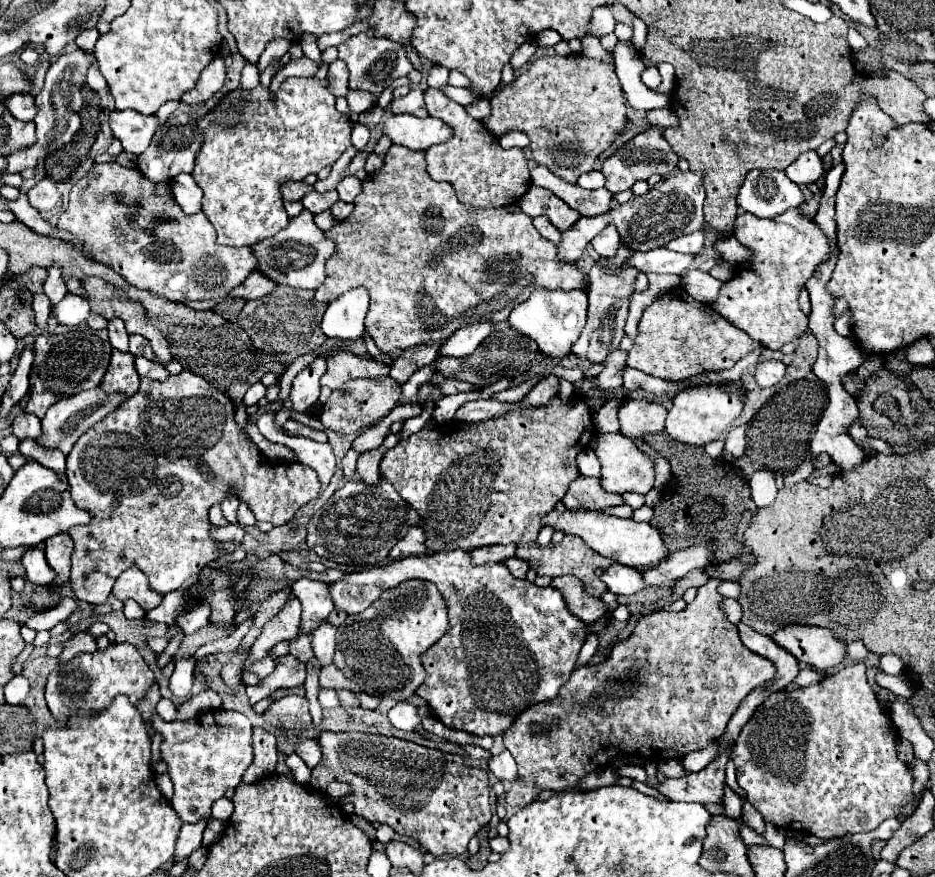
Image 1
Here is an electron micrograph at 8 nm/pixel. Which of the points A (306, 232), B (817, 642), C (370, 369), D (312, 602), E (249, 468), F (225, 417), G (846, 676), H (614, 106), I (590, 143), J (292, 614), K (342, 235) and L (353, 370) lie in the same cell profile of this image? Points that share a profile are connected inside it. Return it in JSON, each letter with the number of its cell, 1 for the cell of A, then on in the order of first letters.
{"A":1,"B":2,"C":3,"D":4,"E":5,"F":5,"G":6,"H":7,"I":7,"J":8,"K":9,"L":3}

